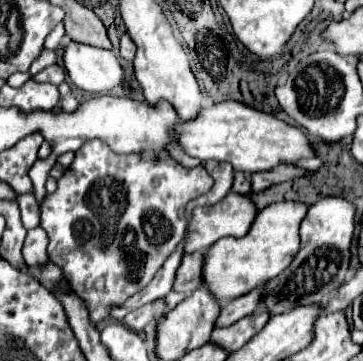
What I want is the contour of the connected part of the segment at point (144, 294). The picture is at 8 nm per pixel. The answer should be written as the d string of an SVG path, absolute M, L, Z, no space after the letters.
M182 243L178 245L178 249L166 259L166 263L162 265L162 269L158 271L158 275L154 275L154 279L150 281L150 285L138 293L134 293L124 305L120 307L114 307L114 311L110 313L110 317L114 319L124 319L126 313L134 311L136 307L142 307L146 303L152 303L160 297L166 297L170 291L172 291L172 285L174 285L174 275L176 275L176 269L180 265L180 259L182 259Z

